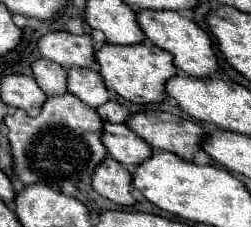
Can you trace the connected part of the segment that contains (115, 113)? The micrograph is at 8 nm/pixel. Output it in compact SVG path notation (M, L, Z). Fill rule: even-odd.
M107 101L105 105L97 107L97 113L101 115L103 121L109 121L109 123L125 123L129 117L127 109L117 101Z

